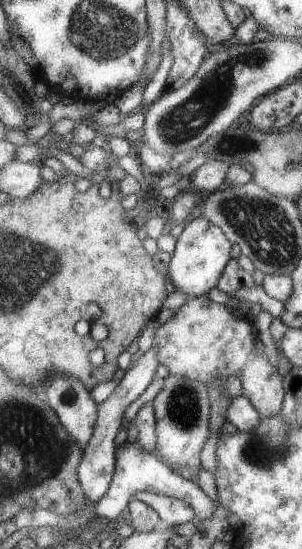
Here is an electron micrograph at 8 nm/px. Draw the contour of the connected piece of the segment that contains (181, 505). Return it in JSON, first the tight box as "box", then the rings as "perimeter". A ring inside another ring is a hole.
{"box":[133,490,199,527],"perimeter":[[[148,490],[136,492],[133,499],[150,504],[155,510],[158,510],[163,524],[173,527],[183,524],[183,522],[196,523],[199,518],[196,510],[185,500],[165,495],[158,495]]]}

